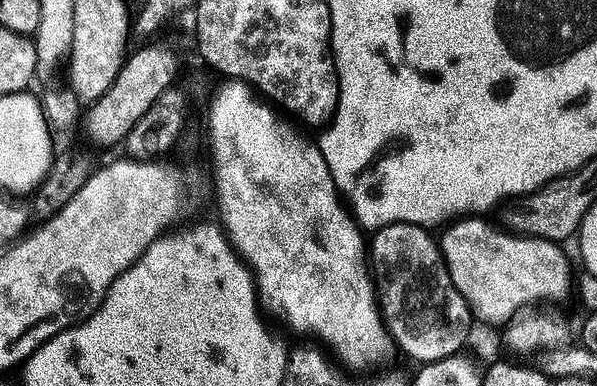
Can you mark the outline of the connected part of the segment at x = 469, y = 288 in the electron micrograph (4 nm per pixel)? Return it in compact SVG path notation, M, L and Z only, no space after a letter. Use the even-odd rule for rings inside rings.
M473 215L468 219L457 219L452 222L444 230L445 234L440 234L439 244L441 246L441 253L445 256L447 267L451 271L451 279L455 283L455 287L459 287L459 295L463 295L463 299L467 299L467 303L473 309L473 316L478 322L484 322L486 325L494 327L505 327L510 324L513 318L525 310L530 308L532 301L565 301L574 292L575 289L575 272L569 266L569 257L564 253L562 246L555 241L544 241L543 239L535 239L534 237L522 237L514 235L508 231L502 231L500 228L496 229L493 225L488 225L485 219L480 216Z

